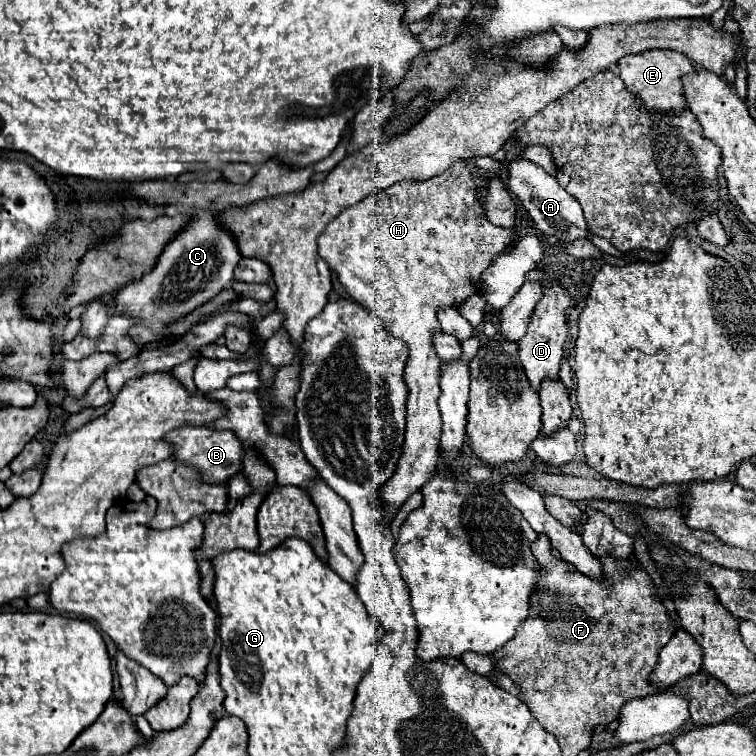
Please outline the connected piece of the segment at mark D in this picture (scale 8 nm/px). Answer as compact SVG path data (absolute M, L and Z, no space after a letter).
M550 283L546 287L544 297L538 301L532 313L532 321L528 325L528 335L524 335L518 345L520 345L520 363L524 367L524 373L532 385L532 389L538 391L540 383L544 379L558 379L562 355L564 355L564 341L566 341L566 307L570 303L570 297L566 295L564 287L560 283Z

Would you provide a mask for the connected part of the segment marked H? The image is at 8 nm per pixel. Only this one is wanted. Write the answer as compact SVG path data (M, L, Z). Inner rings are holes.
M462 159L460 163L452 165L444 175L436 175L428 181L422 181L422 183L396 183L384 191L378 191L376 195L372 197L366 197L364 201L344 209L328 227L326 231L320 235L320 241L318 241L318 247L320 247L320 257L324 257L330 265L330 269L338 275L338 281L342 283L344 291L356 301L356 303L362 303L366 309L370 309L384 325L384 329L406 343L408 347L408 361L406 361L406 383L410 387L410 395L408 395L408 417L406 417L406 439L404 439L404 445L402 445L402 457L398 461L398 467L396 467L396 473L386 481L384 489L382 489L382 501L384 501L384 507L388 509L388 515L394 515L398 511L398 507L414 493L414 491L420 491L420 487L428 481L428 477L434 473L436 469L436 463L438 463L438 445L440 445L440 433L442 433L442 419L440 419L440 409L438 409L438 397L440 397L440 365L442 361L438 359L436 355L436 349L434 349L434 335L440 333L440 325L438 325L438 319L436 319L436 311L440 307L460 307L468 297L476 295L480 291L480 275L484 273L484 269L492 263L492 259L496 255L500 255L512 241L514 241L514 227L498 227L494 223L488 221L486 217L486 209L478 197L478 189L486 189L488 185L488 177L480 177L476 175L476 165L474 163L468 163L468 159Z

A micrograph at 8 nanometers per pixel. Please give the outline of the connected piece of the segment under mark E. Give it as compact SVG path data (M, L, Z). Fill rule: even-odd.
M652 49L636 55L628 55L618 61L618 71L620 79L628 87L628 91L640 95L642 103L646 109L656 109L656 111L684 111L688 109L688 103L684 103L684 89L682 89L682 77L692 73L696 67L692 61L676 51L664 51L664 49Z

